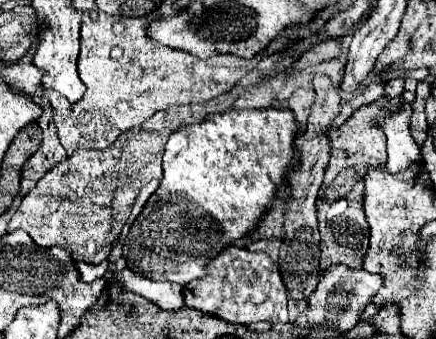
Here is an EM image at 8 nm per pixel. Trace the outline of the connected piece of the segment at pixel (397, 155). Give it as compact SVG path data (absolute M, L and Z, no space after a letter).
M404 109L400 113L388 111L386 117L378 121L378 127L388 137L388 161L386 161L386 167L392 173L404 171L404 167L412 165L420 155L418 145L412 141L412 135L408 133L408 115L410 115L408 109Z

